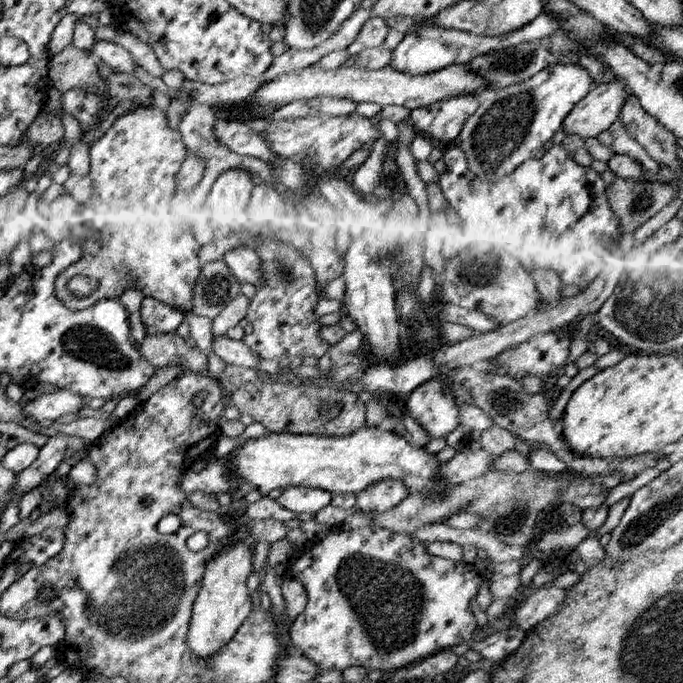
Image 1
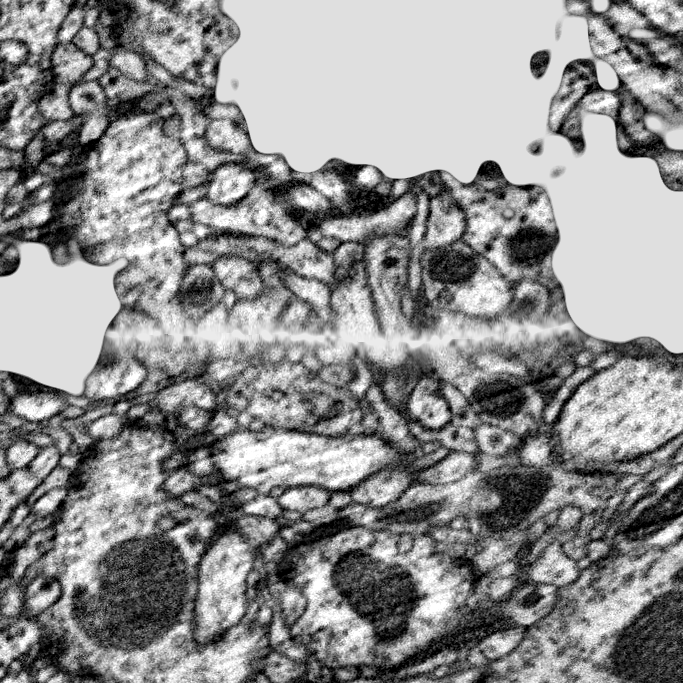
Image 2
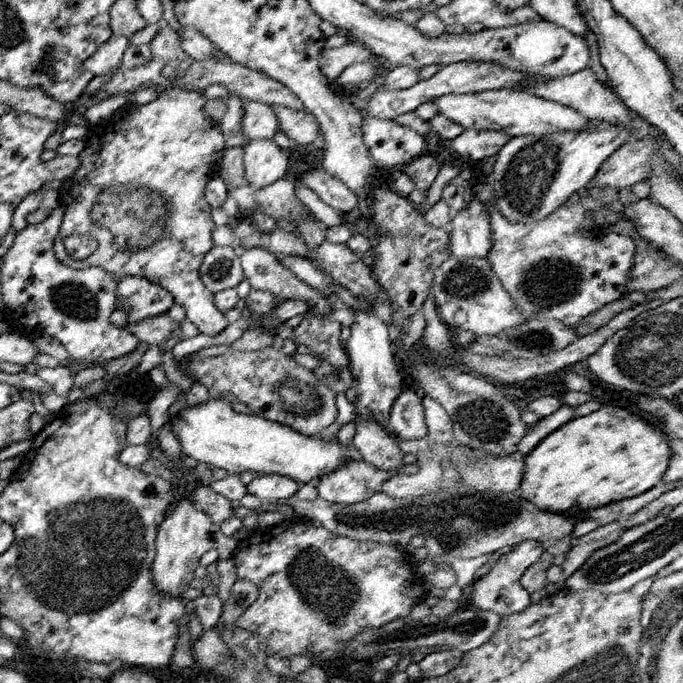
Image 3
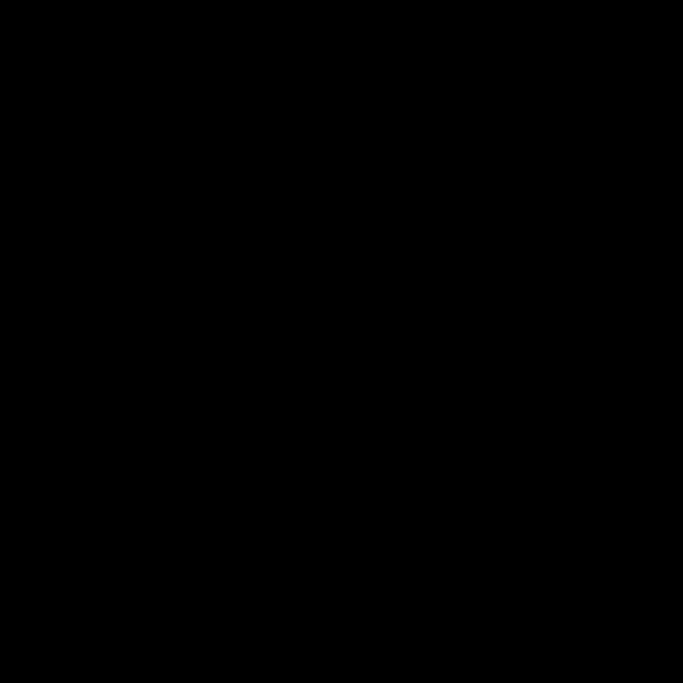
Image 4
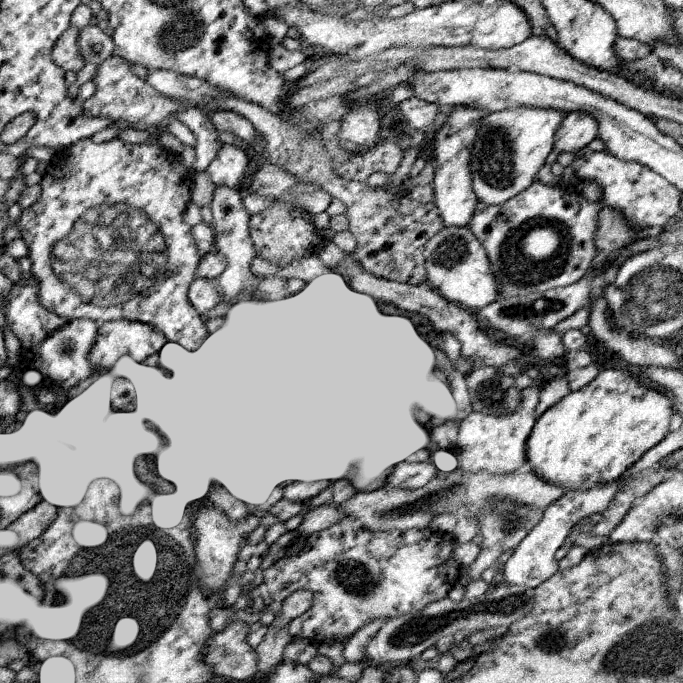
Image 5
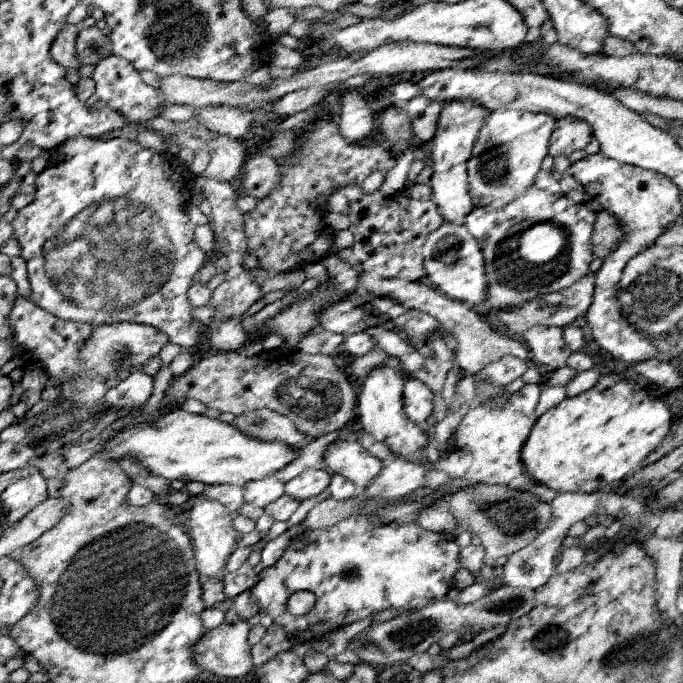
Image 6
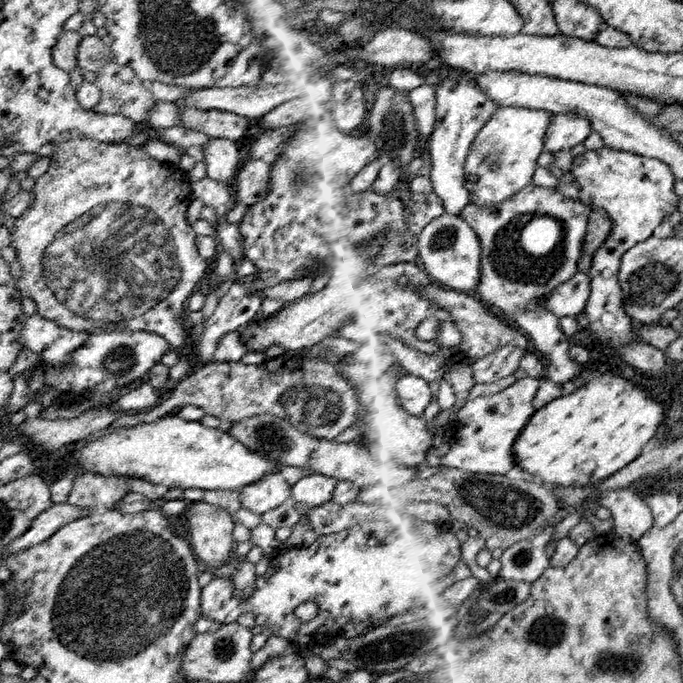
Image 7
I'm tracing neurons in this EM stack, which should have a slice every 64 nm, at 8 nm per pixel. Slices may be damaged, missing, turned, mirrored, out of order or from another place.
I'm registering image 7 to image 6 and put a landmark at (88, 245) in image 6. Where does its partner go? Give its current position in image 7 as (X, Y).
(91, 253)

